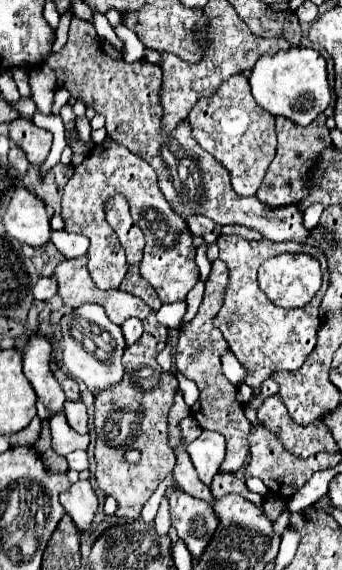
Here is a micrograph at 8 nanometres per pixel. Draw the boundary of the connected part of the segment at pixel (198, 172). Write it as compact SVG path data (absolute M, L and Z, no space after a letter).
M73 18L71 26L69 26L69 40L63 46L63 50L59 54L53 54L47 58L47 64L55 70L57 74L57 84L67 88L71 92L71 96L83 100L87 106L93 106L97 110L97 114L107 116L107 134L109 138L113 138L115 142L119 142L121 146L125 146L127 150L131 150L133 154L141 156L155 172L157 172L157 180L159 180L159 188L165 194L165 200L171 204L171 208L181 216L181 218L189 218L189 216L207 216L211 218L217 226L225 226L225 224L241 224L253 230L259 230L265 238L273 240L273 242L305 242L305 238L309 236L311 230L307 230L303 226L303 212L297 206L285 206L285 208L277 208L271 210L265 204L259 202L257 196L249 196L243 198L239 196L229 182L229 172L209 154L205 152L197 140L191 134L191 126L187 120L183 120L173 132L165 134L161 130L161 98L159 98L159 90L161 90L161 68L153 66L145 60L127 64L123 62L121 54L103 38L97 36L93 22L85 22L81 18Z

